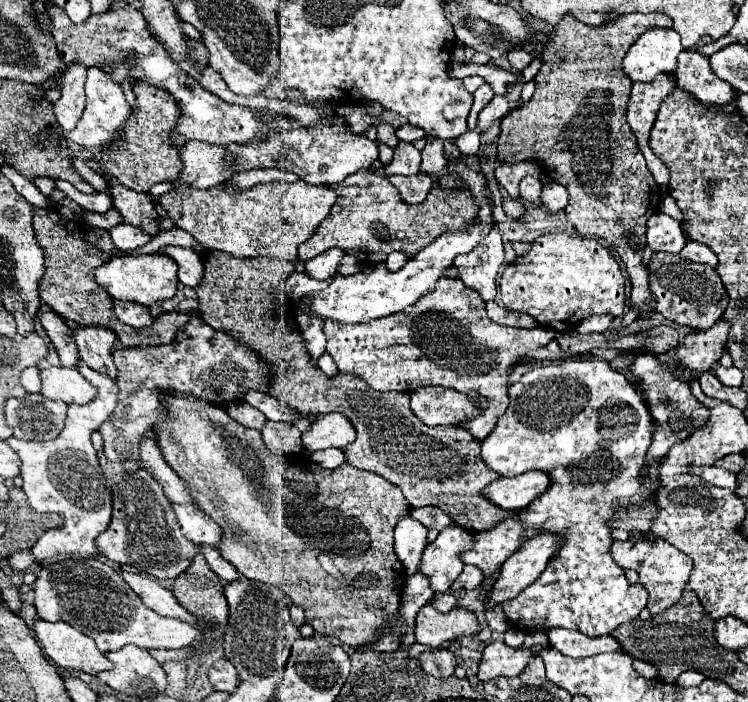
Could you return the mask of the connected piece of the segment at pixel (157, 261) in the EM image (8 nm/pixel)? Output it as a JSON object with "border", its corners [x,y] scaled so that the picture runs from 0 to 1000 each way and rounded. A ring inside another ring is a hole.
{"border":[[[198,362],[198,365],[152,365],[139,379],[128,382],[128,402],[152,425],[166,430],[182,430],[190,436],[203,436],[222,425],[230,425],[238,413],[235,396],[235,373],[219,362]]]}

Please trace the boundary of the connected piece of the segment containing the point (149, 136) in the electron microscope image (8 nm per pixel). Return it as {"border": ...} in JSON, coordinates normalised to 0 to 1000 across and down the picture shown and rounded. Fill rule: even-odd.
{"border":[[[179,117],[176,131],[182,137],[182,157],[176,157],[171,177],[166,177],[166,205],[160,205],[158,214],[134,211],[134,239],[139,248],[142,262],[147,265],[147,256],[155,254],[160,262],[182,271],[182,274],[198,274],[203,262],[219,259],[219,256],[235,256],[241,248],[241,208],[233,208],[227,194],[235,179],[235,171],[241,168],[241,151],[227,137],[227,131],[209,125],[195,117]]]}

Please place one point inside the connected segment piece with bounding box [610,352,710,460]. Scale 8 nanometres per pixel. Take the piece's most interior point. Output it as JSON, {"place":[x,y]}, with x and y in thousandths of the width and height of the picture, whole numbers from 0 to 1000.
{"place":[905,588]}

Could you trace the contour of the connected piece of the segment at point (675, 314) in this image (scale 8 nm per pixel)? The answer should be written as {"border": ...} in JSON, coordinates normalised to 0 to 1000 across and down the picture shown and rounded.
{"border":[[[877,359],[866,376],[866,385],[869,413],[877,422],[877,444],[898,459],[930,470],[947,470],[963,456],[968,442],[973,439],[973,416],[968,405],[963,405],[963,393],[952,379],[912,370],[909,362]]]}

